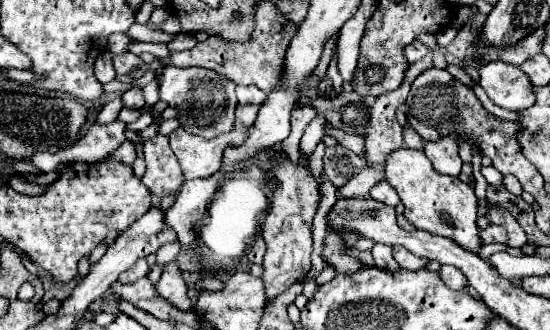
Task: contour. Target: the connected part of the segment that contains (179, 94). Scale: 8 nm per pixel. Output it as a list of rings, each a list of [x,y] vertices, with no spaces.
[[[166,66],[162,74],[156,76],[160,82],[160,100],[168,102],[168,106],[178,110],[178,122],[180,128],[184,130],[210,130],[210,138],[230,132],[234,128],[234,110],[236,110],[236,84],[228,80],[226,76],[218,74],[216,70],[208,68],[176,68],[176,66]]]

